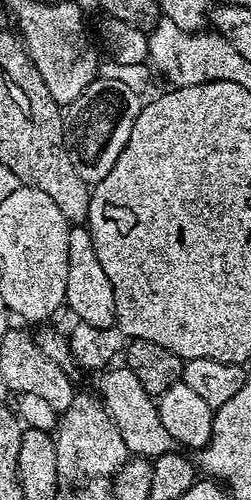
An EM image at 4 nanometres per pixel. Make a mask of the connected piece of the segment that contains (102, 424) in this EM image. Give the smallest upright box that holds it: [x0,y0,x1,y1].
[55,391,131,484]

